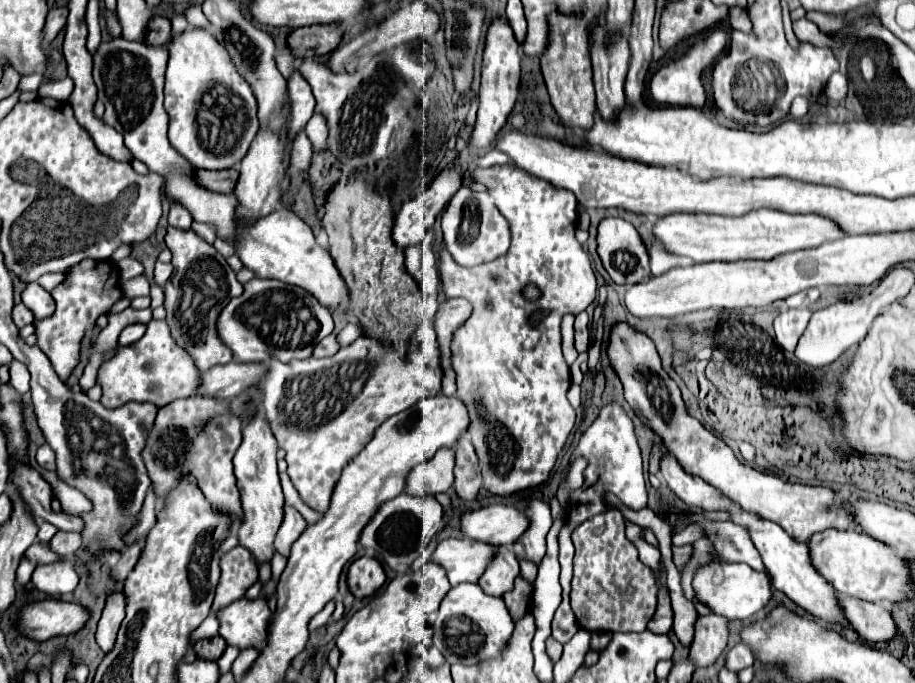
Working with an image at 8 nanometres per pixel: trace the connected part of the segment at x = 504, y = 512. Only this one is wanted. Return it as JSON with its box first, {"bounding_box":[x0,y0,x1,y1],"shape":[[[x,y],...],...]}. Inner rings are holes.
{"bounding_box":[461,504,529,546],"shape":[[[489,504],[461,514],[463,536],[493,546],[511,546],[527,530],[527,526],[529,520],[523,512],[503,504]]]}

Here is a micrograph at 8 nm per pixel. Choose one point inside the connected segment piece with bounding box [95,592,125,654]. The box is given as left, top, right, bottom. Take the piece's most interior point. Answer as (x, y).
(114, 612)

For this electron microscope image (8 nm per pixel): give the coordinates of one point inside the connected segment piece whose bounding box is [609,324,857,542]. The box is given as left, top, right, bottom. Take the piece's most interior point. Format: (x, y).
(800, 510)

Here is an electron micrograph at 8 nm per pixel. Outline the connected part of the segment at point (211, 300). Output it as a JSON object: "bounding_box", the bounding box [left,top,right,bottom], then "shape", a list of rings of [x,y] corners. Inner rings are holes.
{"bounding_box":[163,228,243,372],"shape":[[[169,228],[165,236],[167,248],[173,254],[173,274],[171,274],[171,286],[169,280],[163,286],[165,290],[165,320],[169,324],[171,336],[175,338],[177,346],[183,346],[187,354],[191,354],[195,368],[201,372],[231,362],[233,354],[219,342],[217,336],[217,318],[221,310],[227,306],[227,302],[243,292],[243,286],[237,282],[235,272],[229,268],[225,258],[217,254],[217,250],[207,244],[203,238],[199,238],[193,230],[177,230]]]}

